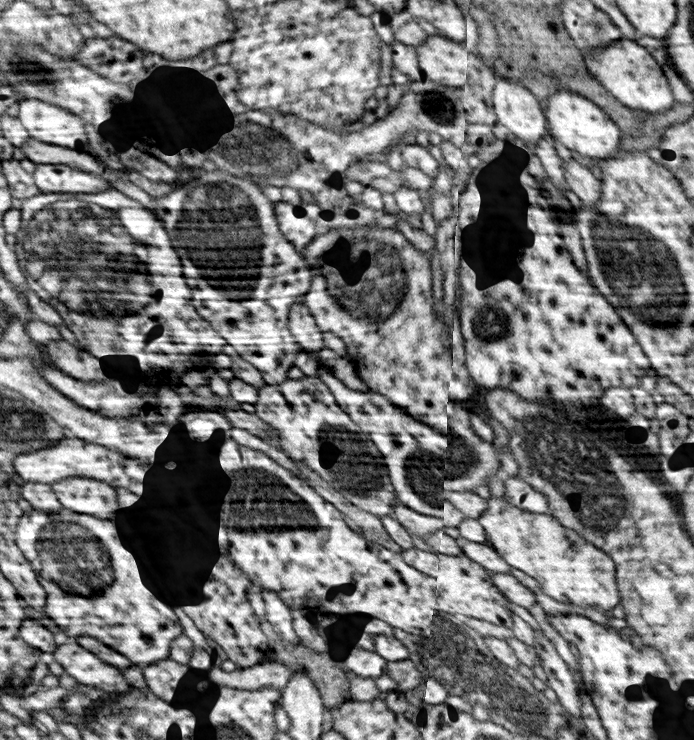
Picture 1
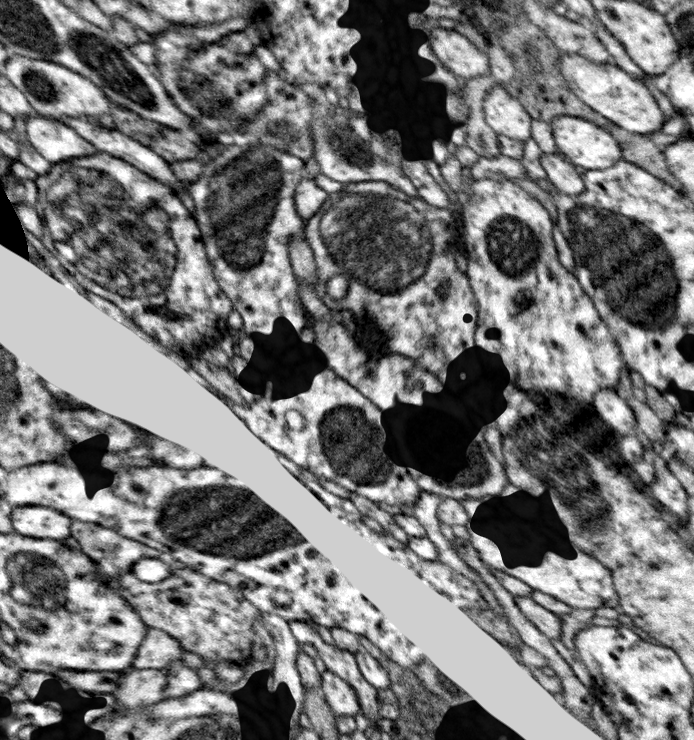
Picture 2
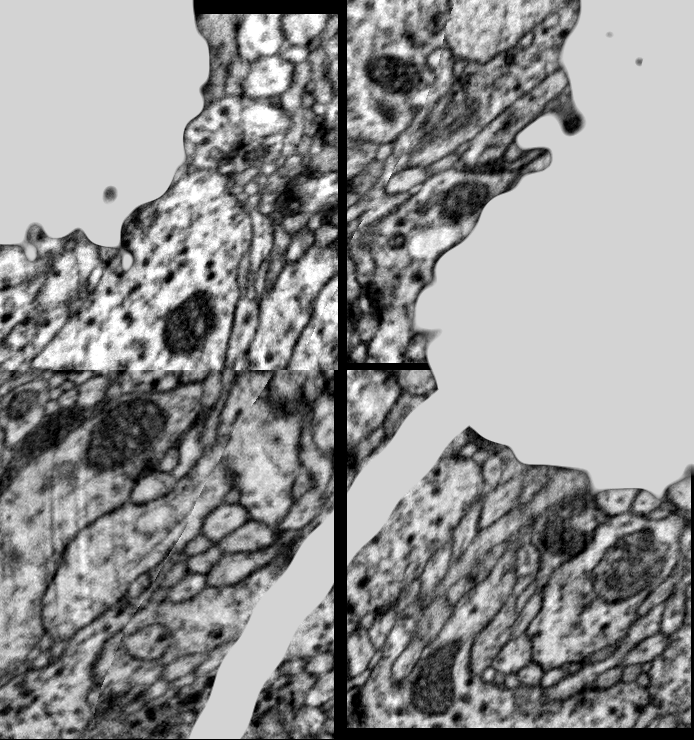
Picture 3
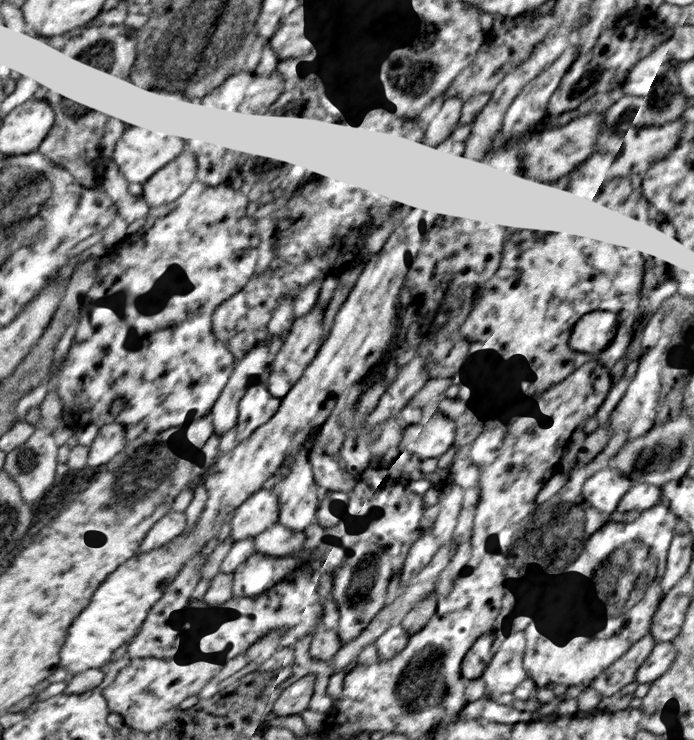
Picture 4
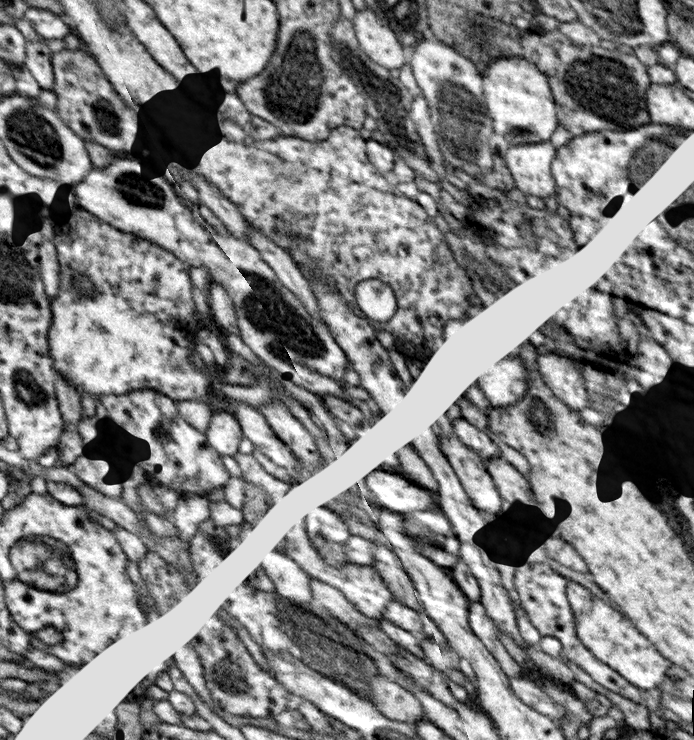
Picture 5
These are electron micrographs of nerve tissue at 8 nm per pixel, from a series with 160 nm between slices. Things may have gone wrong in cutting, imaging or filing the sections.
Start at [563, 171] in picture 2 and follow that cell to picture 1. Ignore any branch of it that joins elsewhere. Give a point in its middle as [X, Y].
[579, 179]

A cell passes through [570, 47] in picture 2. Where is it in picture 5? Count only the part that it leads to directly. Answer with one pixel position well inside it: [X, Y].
[593, 89]

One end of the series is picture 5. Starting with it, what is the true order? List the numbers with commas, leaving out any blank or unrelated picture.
5, 4, 3, 1, 2

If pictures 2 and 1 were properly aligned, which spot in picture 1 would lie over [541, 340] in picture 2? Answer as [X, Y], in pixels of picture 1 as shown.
[545, 345]

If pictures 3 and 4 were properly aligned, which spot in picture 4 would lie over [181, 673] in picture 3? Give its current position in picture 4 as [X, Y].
[204, 683]

